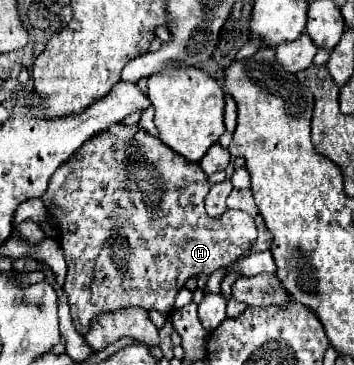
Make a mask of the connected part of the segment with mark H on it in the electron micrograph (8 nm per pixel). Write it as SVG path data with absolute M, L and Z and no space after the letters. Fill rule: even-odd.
M122 122L112 124L110 128L106 128L106 132L98 132L98 136L92 136L90 140L86 140L86 144L82 144L82 148L78 148L78 152L74 156L70 156L70 160L66 164L62 164L62 168L58 168L58 172L54 172L54 176L50 178L48 190L42 196L42 202L44 202L50 218L58 226L58 244L62 248L66 264L68 264L68 274L66 274L66 280L64 280L64 292L68 294L68 304L70 304L70 310L72 310L72 322L74 322L74 326L80 334L88 332L90 320L96 314L110 312L110 310L120 310L120 308L126 308L126 306L140 306L144 310L158 310L162 316L168 316L174 310L174 298L176 298L178 290L186 284L188 278L198 276L198 274L210 276L214 270L230 266L238 258L248 256L252 252L252 244L256 240L254 218L250 218L250 214L246 214L242 210L226 210L222 216L218 216L218 220L214 220L212 216L206 216L204 198L206 198L208 190L210 190L208 178L202 172L198 162L190 162L184 156L176 154L160 138L150 136L146 130L138 128L136 124L128 126L128 124L122 124Z

